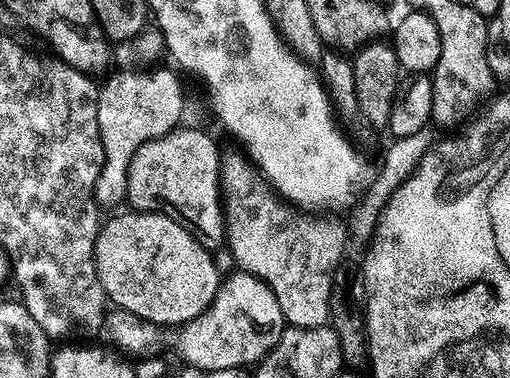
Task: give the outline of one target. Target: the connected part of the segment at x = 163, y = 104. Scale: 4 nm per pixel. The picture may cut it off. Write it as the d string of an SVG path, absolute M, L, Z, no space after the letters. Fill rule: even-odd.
M139 67L115 71L106 82L101 82L98 90L96 119L100 127L100 143L104 147L104 163L102 174L94 188L94 200L103 210L126 201L128 167L132 163L132 155L136 155L136 151L140 151L144 143L179 128L181 121L178 120L186 105L182 98L182 81L173 68L156 68Z

